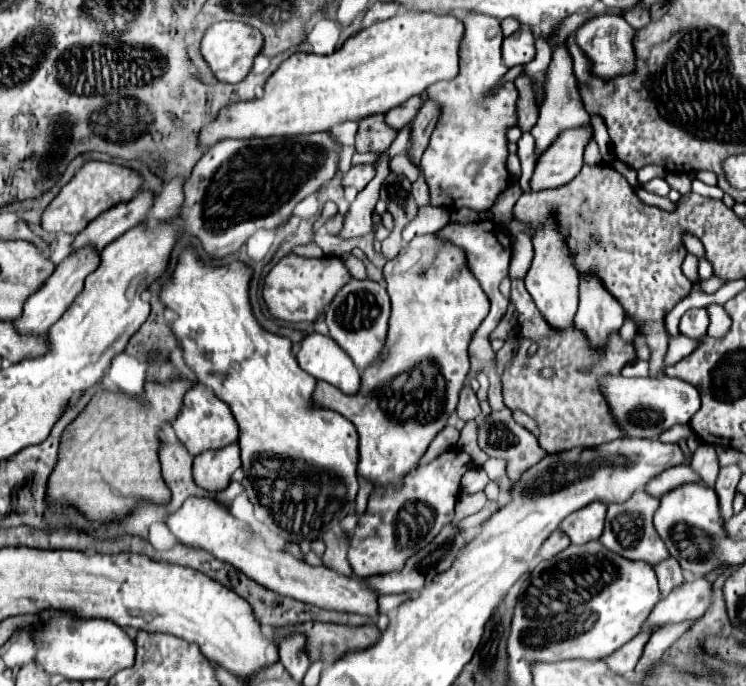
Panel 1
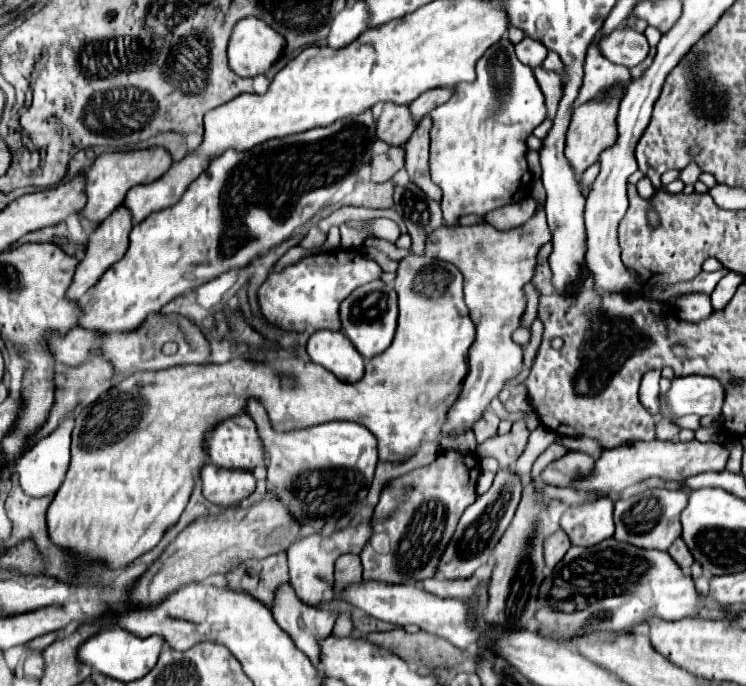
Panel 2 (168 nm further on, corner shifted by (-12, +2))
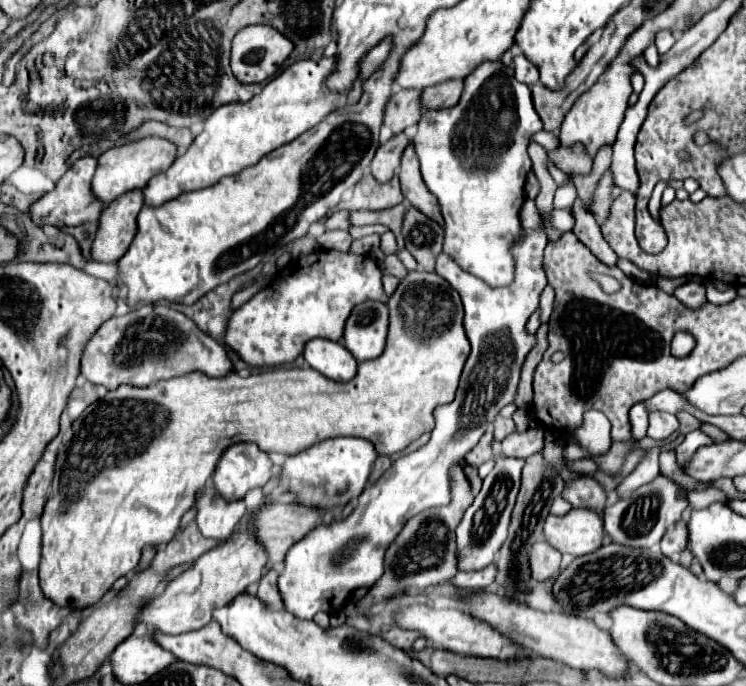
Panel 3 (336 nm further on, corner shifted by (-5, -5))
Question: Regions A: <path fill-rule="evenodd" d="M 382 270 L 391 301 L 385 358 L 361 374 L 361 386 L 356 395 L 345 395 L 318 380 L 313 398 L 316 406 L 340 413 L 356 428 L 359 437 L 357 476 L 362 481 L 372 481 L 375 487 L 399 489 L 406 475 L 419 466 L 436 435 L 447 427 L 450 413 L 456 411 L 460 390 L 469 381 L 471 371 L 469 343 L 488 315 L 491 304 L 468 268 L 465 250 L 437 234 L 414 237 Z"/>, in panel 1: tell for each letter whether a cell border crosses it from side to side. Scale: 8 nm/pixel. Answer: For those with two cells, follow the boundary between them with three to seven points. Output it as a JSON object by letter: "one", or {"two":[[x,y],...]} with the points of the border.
{"A":"one"}

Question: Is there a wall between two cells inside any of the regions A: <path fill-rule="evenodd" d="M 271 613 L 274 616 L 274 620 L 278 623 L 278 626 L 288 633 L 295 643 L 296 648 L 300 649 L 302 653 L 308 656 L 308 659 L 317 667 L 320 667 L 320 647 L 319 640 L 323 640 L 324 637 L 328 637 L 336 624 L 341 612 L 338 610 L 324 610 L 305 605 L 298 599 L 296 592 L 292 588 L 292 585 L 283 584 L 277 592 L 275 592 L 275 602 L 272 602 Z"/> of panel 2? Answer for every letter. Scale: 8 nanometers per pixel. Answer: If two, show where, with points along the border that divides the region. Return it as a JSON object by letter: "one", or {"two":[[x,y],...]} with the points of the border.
{"A":"one"}

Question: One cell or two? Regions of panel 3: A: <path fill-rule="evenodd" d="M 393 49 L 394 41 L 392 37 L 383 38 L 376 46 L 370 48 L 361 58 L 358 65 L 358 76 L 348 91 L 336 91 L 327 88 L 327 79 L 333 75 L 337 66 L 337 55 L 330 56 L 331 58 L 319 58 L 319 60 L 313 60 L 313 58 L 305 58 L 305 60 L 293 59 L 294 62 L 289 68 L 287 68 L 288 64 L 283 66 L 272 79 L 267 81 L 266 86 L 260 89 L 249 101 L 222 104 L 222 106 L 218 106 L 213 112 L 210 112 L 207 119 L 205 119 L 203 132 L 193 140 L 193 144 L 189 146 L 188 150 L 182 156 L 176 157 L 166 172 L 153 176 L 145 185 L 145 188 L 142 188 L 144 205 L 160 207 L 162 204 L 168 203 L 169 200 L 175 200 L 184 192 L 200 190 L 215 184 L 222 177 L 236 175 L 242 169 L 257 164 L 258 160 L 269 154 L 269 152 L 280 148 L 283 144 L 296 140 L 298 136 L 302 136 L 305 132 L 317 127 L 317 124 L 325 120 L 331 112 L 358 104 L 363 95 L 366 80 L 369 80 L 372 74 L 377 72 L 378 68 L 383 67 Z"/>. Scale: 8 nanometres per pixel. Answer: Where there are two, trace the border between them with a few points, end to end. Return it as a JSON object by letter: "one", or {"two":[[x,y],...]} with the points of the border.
{"A":"one"}

